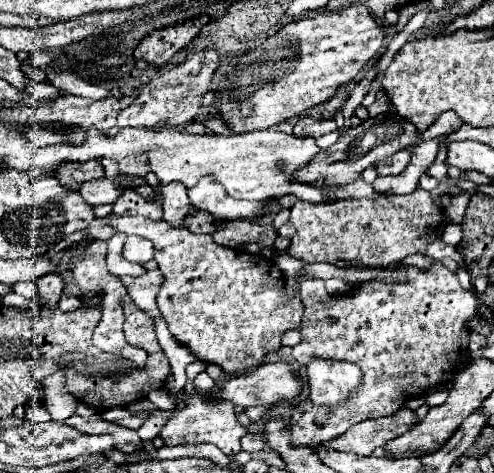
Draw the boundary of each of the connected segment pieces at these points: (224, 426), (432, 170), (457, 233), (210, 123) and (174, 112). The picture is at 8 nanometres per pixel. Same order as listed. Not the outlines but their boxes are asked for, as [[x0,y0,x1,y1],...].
[[161,392,247,456],[429,140,447,180],[443,224,463,246],[204,118,235,136],[117,50,219,128]]

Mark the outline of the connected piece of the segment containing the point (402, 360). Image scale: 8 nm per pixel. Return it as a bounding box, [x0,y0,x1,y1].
[275,256,477,448]

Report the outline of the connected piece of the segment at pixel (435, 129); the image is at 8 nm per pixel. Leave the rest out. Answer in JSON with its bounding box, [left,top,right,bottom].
[429,112,461,138]

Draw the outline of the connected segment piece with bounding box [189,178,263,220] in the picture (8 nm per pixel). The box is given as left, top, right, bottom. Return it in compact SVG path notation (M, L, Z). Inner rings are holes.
M203 178L195 188L191 188L189 200L195 208L207 210L223 220L251 220L255 212L263 206L263 202L231 198L213 178Z

